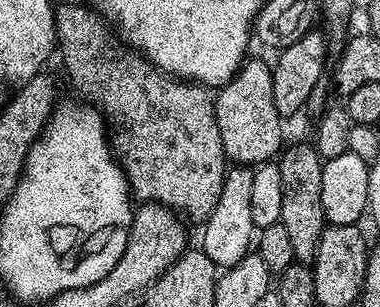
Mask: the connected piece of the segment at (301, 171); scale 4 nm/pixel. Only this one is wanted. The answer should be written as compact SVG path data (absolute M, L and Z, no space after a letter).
M305 142L286 145L279 155L281 175L285 181L280 222L283 228L287 228L294 259L309 264L317 255L319 236L323 236L327 223L323 212L323 159L316 146Z

